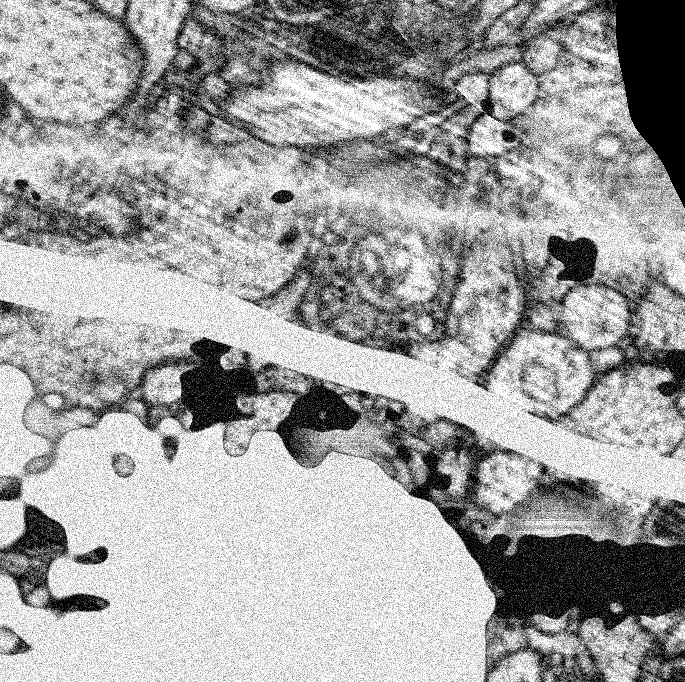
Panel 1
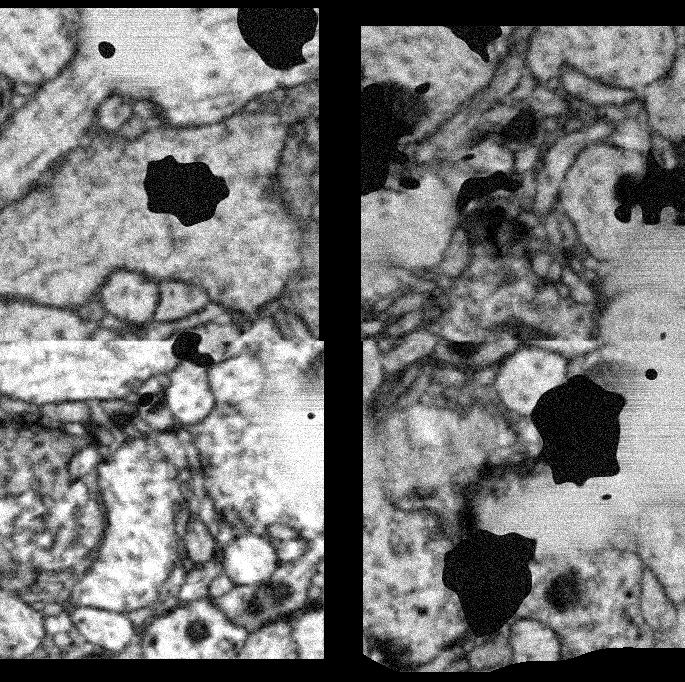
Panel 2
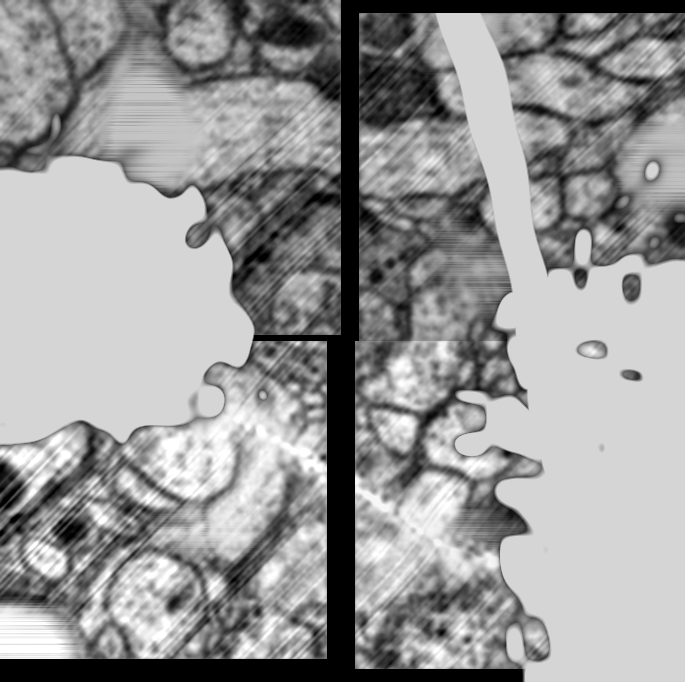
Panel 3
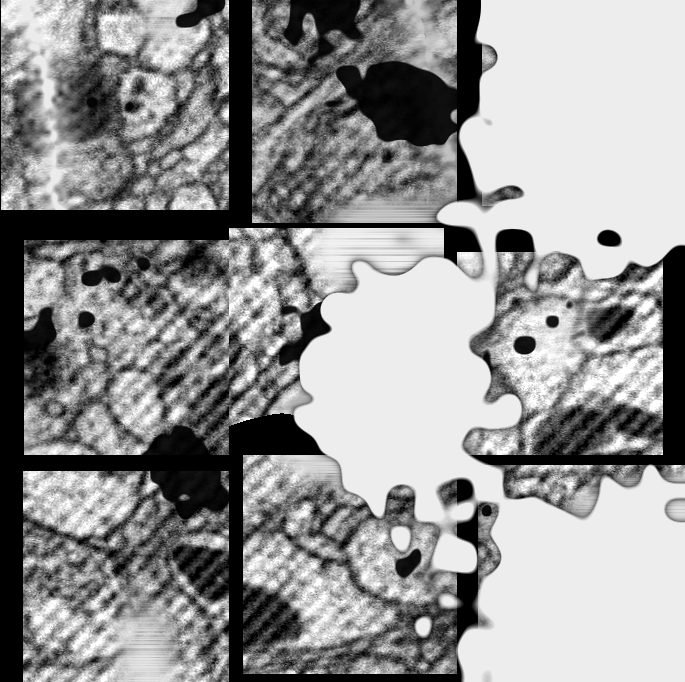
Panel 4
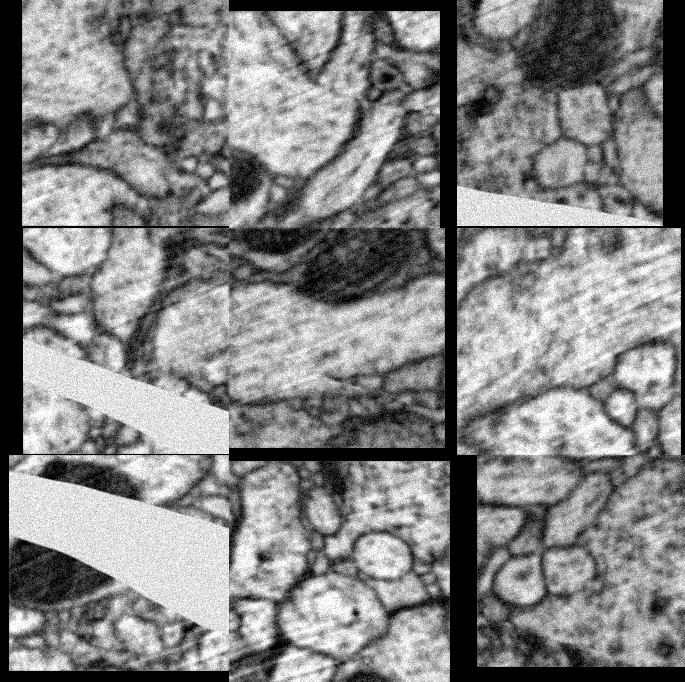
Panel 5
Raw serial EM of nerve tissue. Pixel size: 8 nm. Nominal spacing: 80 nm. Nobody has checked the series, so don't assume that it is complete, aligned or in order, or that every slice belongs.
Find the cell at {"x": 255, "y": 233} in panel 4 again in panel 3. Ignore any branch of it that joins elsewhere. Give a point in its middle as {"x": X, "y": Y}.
{"x": 53, "y": 564}

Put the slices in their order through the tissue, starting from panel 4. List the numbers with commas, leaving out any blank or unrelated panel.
4, 1, 5, 3, 2

